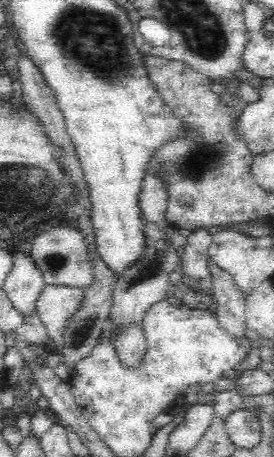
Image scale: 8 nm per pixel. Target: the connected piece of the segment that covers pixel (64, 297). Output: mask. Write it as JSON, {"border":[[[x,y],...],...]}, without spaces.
{"border":[[[44,284],[35,301],[35,311],[57,347],[61,346],[66,320],[80,305],[82,290],[62,284]]]}

